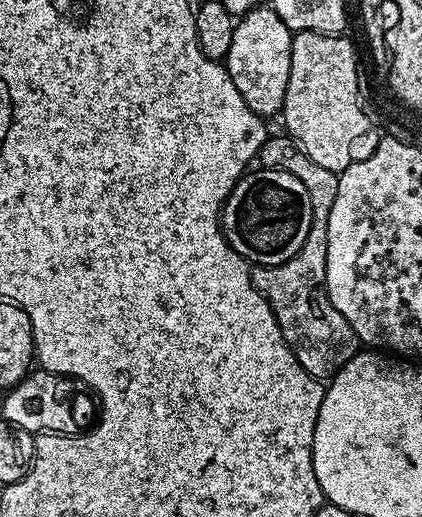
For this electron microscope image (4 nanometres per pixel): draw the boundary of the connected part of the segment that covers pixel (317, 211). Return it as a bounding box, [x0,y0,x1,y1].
[250,135,360,382]

